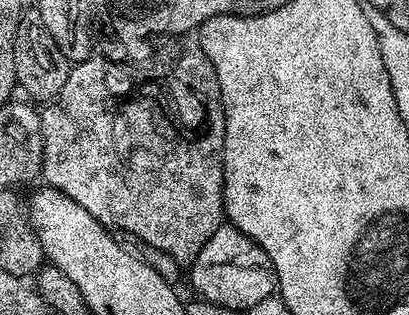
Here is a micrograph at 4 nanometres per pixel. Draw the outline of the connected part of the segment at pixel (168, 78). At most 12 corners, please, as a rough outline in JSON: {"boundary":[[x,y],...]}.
{"boundary":[[195,39],[92,55],[42,110],[50,188],[191,263],[225,221]]}

